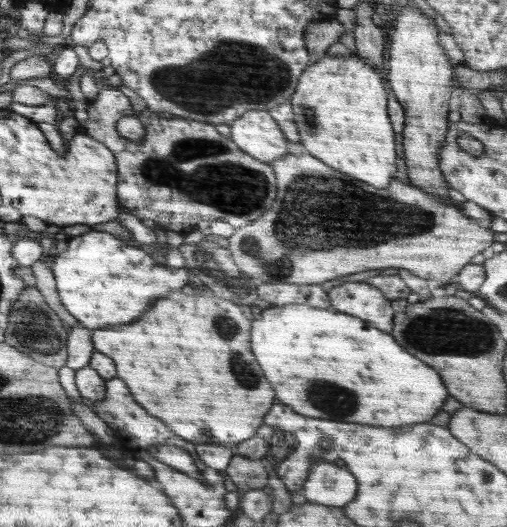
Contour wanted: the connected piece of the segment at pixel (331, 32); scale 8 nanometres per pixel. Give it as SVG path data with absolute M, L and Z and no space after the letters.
M336 18L331 21L317 20L317 22L309 24L304 33L309 54L309 64L318 62L326 55L328 47L336 44L340 40L340 36L344 34L344 31L344 26Z

